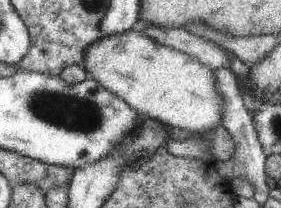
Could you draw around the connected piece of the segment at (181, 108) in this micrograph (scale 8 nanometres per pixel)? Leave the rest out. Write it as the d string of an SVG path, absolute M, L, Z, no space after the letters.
M140 26L93 42L84 66L89 79L102 82L103 88L118 94L146 118L195 134L223 125L225 98L217 88L214 69L189 53L153 40Z

